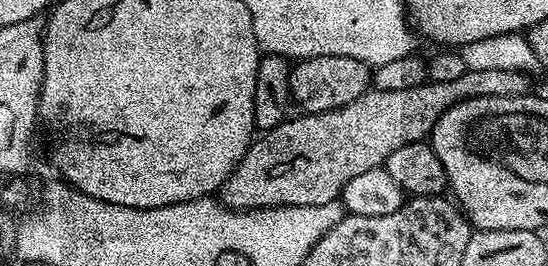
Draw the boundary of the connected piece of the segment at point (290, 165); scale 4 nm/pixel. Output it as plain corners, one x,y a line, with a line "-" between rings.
466,69
463,75
459,75
459,79
455,79
452,83
435,83
426,80
425,84
419,87
410,87
407,91
383,91
382,89
370,89
363,95
359,95
359,99
355,99
351,103
347,103
342,109
335,111
327,111
326,113
307,113
304,115
290,116
283,123
279,123
273,129
264,130
254,140
253,144
243,155
243,159
235,167
235,171
231,171
231,175
226,179
219,190
219,200
222,205
226,205
229,209
244,211
247,209
270,209
276,205
322,205
323,203
331,203
340,198
343,187
347,187
347,183
351,183
351,179
356,179
358,175
363,175
363,171
371,171
384,166
385,160
395,151
399,151
399,147
403,147
407,143
415,143
416,141
425,141
432,134
435,123
443,115
445,109
450,109
455,103
466,101
472,97
523,97
530,92
529,81
530,74
520,73
519,71
475,71
474,69

